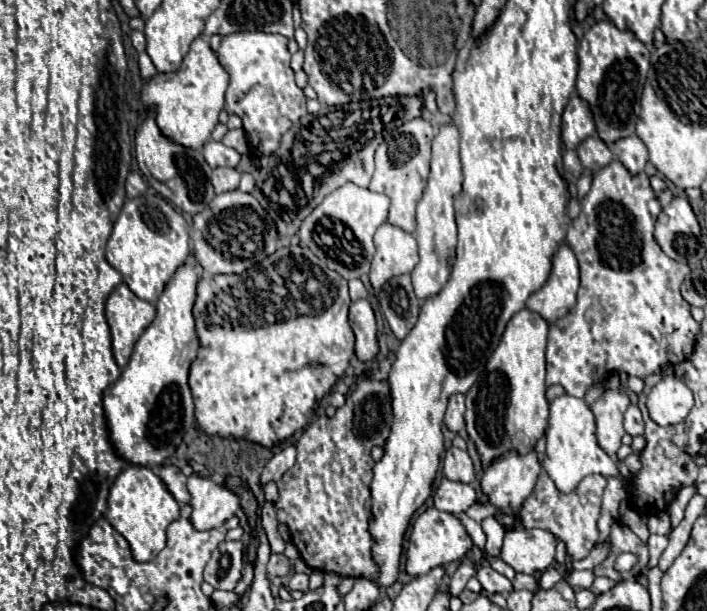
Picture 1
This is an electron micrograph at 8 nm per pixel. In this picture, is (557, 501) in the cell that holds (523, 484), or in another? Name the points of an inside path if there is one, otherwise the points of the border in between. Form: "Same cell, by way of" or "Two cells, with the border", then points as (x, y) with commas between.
Two cells, with the border (520, 524), (521, 508), (523, 507), (525, 500), (533, 493), (539, 474), (542, 471)

